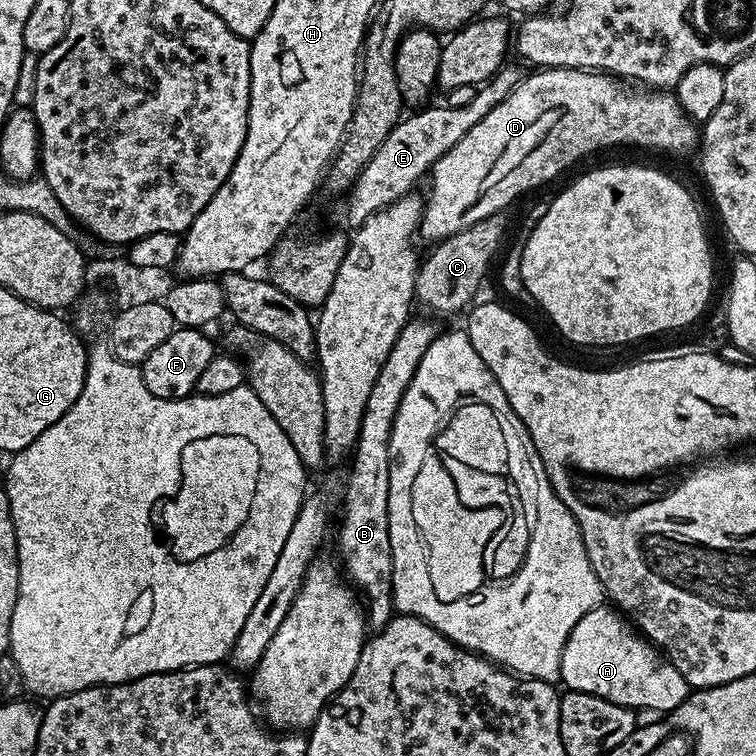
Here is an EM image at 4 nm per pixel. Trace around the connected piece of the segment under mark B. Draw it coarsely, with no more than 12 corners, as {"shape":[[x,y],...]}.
{"shape":[[409,319],[362,414],[339,563],[367,623],[394,615],[390,434],[438,328]]}

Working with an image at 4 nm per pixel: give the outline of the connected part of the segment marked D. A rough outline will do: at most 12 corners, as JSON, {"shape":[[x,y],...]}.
{"shape":[[525,75],[430,173],[442,241],[599,148],[697,147],[671,91]]}

